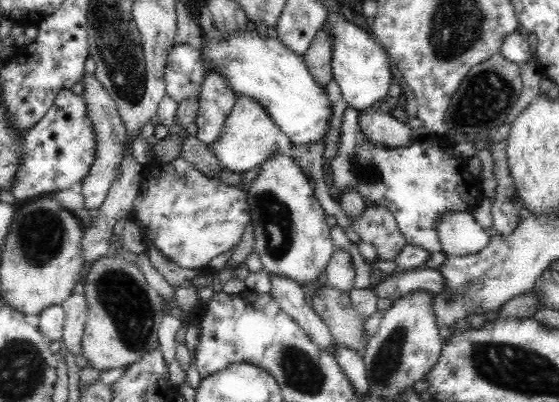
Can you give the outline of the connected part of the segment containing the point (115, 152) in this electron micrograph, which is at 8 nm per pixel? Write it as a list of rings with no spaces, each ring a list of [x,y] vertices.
[[[83,72],[81,76],[83,90],[81,97],[85,101],[87,107],[88,118],[92,122],[95,129],[96,138],[96,154],[94,164],[83,180],[80,192],[85,197],[85,206],[91,213],[101,208],[107,200],[107,194],[115,181],[117,170],[121,160],[124,158],[124,146],[126,144],[126,131],[123,121],[120,118],[118,108],[115,101],[111,98],[108,90],[97,80],[96,75],[93,73]]]

